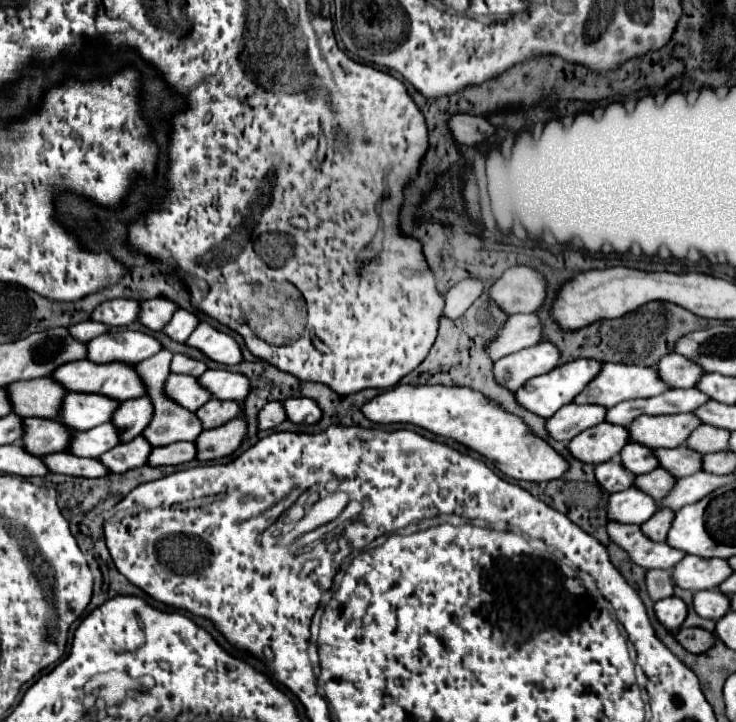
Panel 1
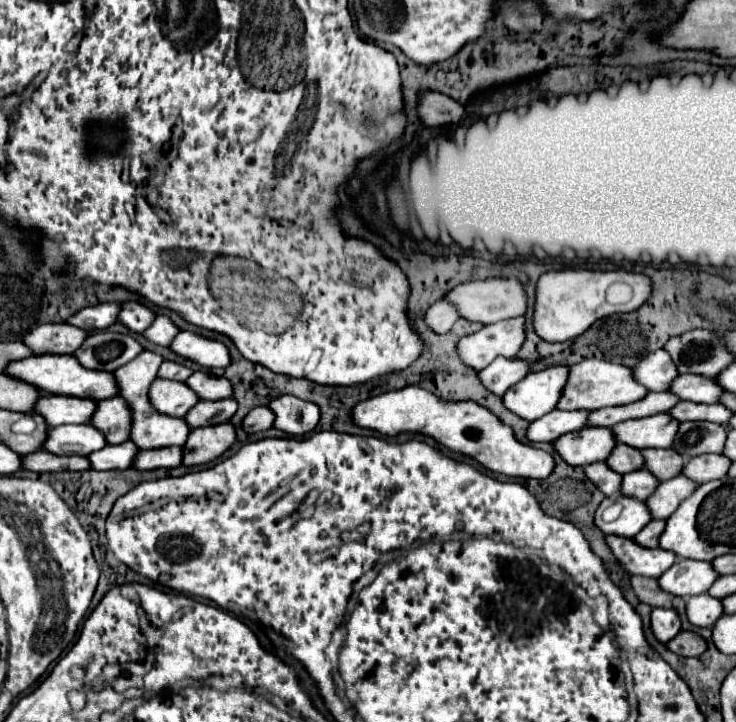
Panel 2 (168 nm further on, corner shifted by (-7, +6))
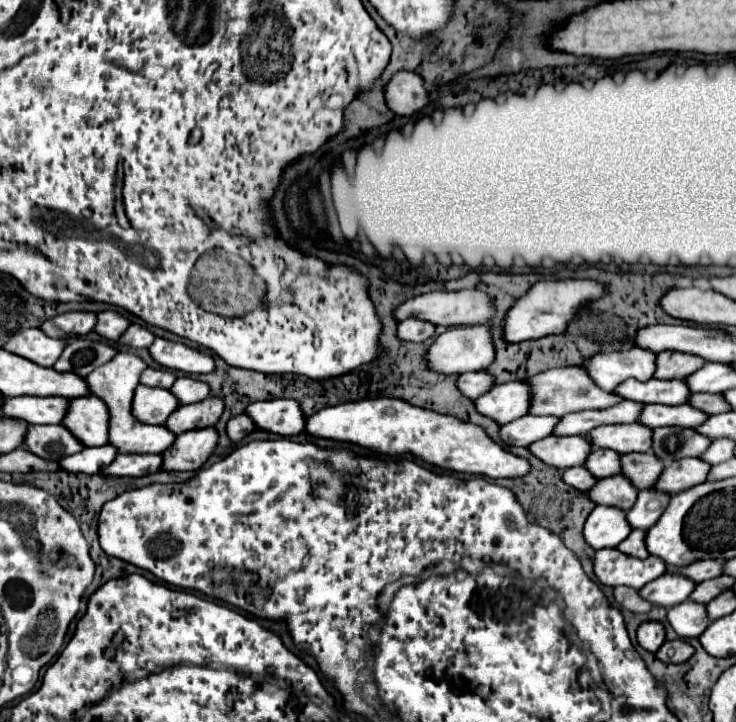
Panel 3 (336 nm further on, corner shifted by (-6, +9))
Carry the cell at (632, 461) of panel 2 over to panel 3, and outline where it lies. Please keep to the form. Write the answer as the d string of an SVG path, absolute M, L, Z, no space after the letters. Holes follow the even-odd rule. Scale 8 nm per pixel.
M591 450L587 460L585 460L585 468L597 478L607 478L607 476L615 476L619 474L619 458L615 452L611 450Z

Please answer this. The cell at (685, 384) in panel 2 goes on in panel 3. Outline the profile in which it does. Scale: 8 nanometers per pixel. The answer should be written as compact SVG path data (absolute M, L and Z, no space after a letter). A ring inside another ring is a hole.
M625 380L621 386L613 390L613 394L621 396L623 400L633 400L641 404L685 404L689 398L687 384L683 380Z

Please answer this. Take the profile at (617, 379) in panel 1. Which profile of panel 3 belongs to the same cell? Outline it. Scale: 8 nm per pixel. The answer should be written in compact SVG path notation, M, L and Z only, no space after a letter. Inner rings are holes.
M569 366L563 370L547 370L543 374L527 378L527 384L531 388L531 404L529 404L529 414L533 416L555 416L561 418L569 412L581 412L581 410L605 410L607 406L615 406L621 398L615 396L613 392L599 390L587 378L585 370L581 366Z

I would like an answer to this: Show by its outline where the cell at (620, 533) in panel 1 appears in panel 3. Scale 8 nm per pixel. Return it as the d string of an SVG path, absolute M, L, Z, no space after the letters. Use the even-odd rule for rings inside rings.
M599 550L593 560L593 572L605 586L629 586L629 588L643 588L647 582L659 578L665 572L665 564L659 558L627 558L619 554L619 550Z

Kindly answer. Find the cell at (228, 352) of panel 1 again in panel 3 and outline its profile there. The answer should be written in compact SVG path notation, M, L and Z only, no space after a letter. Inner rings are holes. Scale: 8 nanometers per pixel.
M155 338L155 342L149 346L149 352L151 358L167 370L179 370L185 374L209 374L215 368L211 356L165 338Z

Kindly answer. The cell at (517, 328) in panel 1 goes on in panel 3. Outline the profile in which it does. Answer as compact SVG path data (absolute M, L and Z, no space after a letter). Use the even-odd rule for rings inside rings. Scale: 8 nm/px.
M457 326L435 338L425 352L425 364L429 370L439 374L463 374L473 370L485 370L491 364L495 350L491 346L491 334L487 326Z

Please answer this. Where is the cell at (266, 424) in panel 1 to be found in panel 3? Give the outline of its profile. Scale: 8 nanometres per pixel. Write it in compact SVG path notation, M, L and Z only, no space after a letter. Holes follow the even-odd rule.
M239 414L239 416L233 416L229 422L227 422L227 436L231 442L239 442L243 440L249 432L255 430L255 424L249 416L245 414Z

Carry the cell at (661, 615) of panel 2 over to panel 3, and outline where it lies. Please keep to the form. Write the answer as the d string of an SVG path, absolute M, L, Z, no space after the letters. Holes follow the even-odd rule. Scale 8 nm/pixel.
M645 622L637 630L637 642L647 652L657 652L659 646L665 642L665 630L659 622Z

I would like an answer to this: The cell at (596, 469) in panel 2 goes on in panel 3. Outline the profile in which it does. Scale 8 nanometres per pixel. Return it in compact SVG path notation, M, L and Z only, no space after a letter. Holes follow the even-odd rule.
M575 466L575 468L563 470L563 482L567 482L569 486L585 492L597 482L597 478L591 478L591 474L587 474L585 466Z

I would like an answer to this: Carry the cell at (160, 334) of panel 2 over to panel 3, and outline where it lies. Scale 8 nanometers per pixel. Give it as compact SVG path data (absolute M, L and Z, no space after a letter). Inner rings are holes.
M131 324L123 334L121 338L117 340L119 344L125 344L125 346L131 346L131 348L149 348L151 342L153 342L153 334L141 326L141 324Z

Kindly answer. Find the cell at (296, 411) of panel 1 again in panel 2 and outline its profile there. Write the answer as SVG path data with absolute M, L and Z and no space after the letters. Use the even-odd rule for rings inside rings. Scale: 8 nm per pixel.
M282 395L272 399L270 409L274 411L274 427L286 431L290 435L304 435L310 433L320 419L318 405L298 399L294 395Z

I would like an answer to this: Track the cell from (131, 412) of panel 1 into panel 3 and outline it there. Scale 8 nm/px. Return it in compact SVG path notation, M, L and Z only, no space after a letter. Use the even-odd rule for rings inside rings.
M95 396L71 398L61 424L71 430L83 446L107 444L107 406Z

